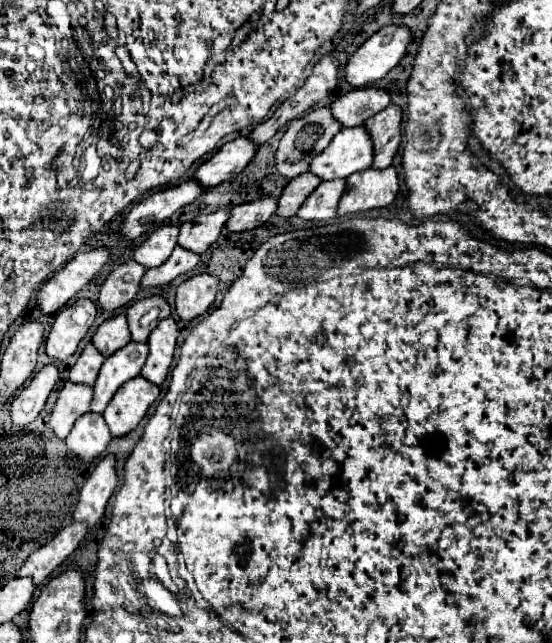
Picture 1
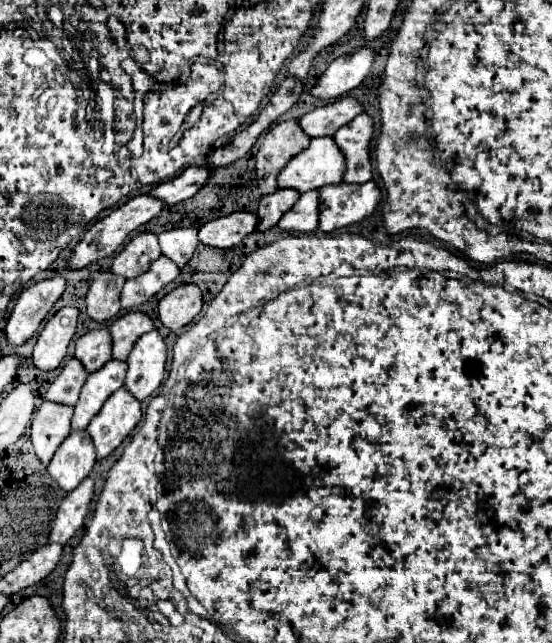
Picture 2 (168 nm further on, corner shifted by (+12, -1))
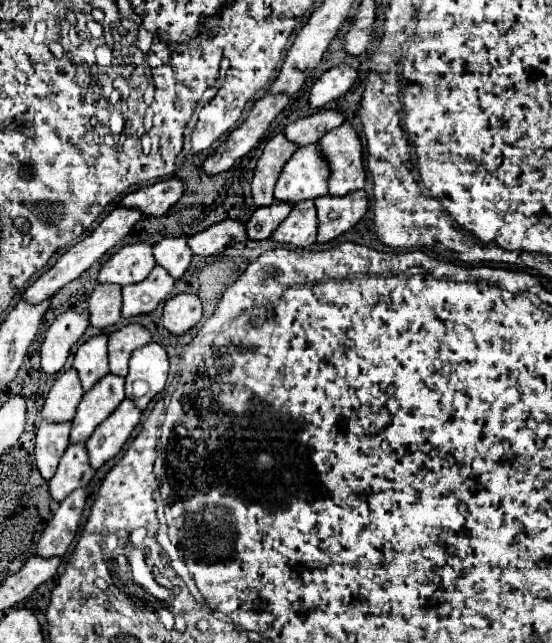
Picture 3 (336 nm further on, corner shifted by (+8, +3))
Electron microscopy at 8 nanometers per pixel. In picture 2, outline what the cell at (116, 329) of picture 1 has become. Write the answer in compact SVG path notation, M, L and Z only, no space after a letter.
M106 328L90 330L76 340L74 358L82 362L88 374L100 370L108 360L112 360L112 338Z

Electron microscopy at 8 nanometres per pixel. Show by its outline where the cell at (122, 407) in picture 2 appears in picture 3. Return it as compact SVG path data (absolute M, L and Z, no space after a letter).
M124 398L124 402L120 402L120 406L98 426L98 430L94 430L86 442L90 464L94 468L100 468L122 450L134 426L140 422L140 414L142 412L136 408L136 404L130 402L130 398Z

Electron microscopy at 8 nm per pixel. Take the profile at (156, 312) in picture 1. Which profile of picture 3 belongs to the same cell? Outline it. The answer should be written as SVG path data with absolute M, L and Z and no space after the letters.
M132 322L116 332L110 334L108 338L108 360L110 360L110 372L112 374L118 374L118 376L126 376L128 374L128 360L130 360L130 354L148 344L152 340L150 332Z

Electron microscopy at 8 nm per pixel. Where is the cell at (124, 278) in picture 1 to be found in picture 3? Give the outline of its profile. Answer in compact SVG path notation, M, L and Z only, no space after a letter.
M96 284L88 300L90 324L94 328L114 326L122 314L122 286L116 284Z

